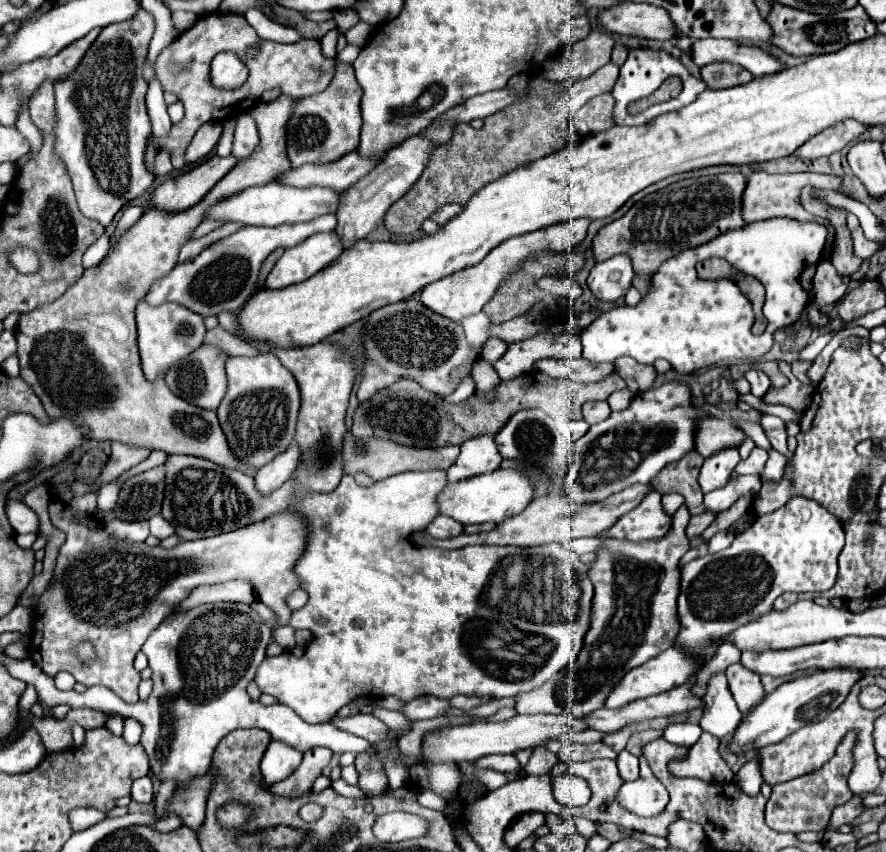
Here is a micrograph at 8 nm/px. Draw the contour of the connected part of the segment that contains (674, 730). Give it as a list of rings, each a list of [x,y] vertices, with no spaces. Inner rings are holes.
[[[670,724],[666,730],[664,730],[664,738],[672,744],[678,744],[678,746],[686,746],[690,748],[702,734],[702,728],[696,726],[696,724]]]

